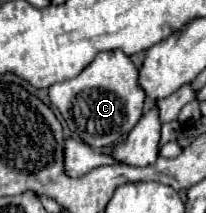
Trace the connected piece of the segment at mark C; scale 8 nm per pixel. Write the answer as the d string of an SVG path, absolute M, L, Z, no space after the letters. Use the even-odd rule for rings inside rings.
M122 50L100 52L76 78L50 86L52 106L60 110L72 134L92 148L124 140L142 116L144 98L142 88L138 88L138 68Z

